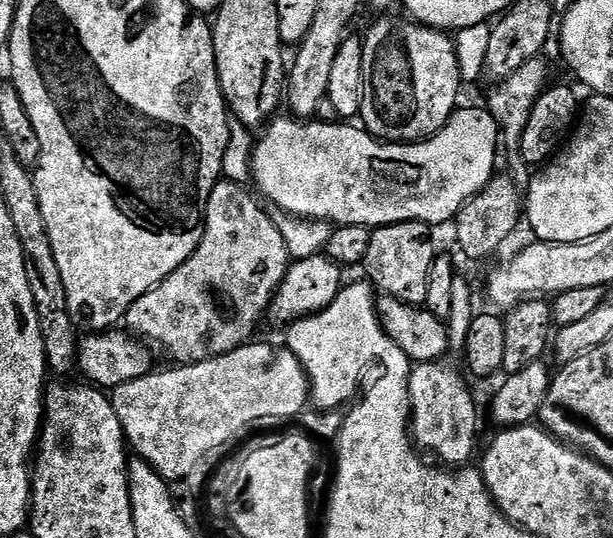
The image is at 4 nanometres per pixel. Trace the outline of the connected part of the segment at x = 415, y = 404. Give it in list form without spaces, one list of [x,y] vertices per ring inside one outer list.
[[[448,360],[419,362],[413,368],[408,379],[412,409],[410,429],[419,450],[432,453],[445,466],[464,467],[476,447],[478,413],[461,373]]]

